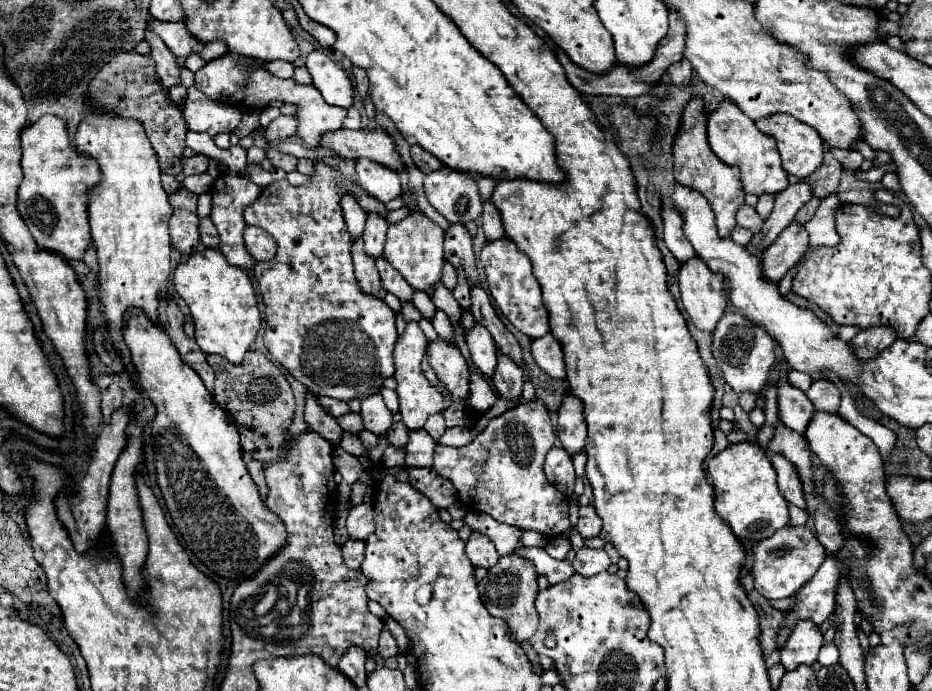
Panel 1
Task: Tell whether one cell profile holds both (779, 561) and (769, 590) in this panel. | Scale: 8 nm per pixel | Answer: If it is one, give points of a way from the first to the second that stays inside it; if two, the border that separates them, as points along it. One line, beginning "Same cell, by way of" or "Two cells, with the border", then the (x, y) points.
Same cell, by way of (777, 580)

